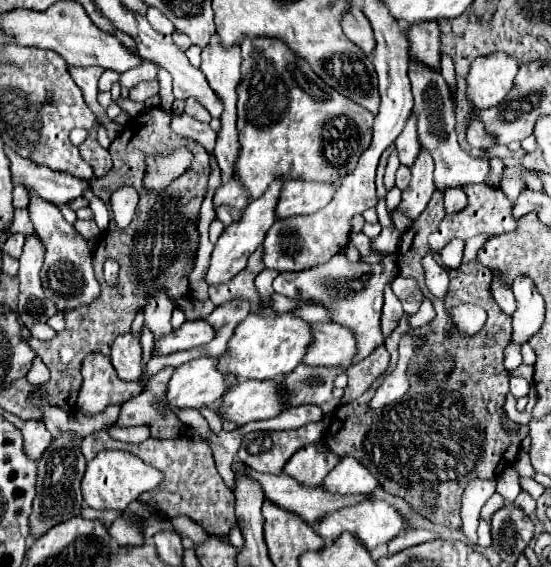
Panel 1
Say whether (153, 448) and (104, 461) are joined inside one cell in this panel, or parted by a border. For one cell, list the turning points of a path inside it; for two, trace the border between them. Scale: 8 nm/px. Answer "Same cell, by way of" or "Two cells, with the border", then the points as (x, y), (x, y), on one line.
Two cells, with the border (86, 461), (93, 460), (99, 452), (104, 452), (108, 449), (124, 450), (139, 456), (141, 460), (158, 468), (164, 474)

